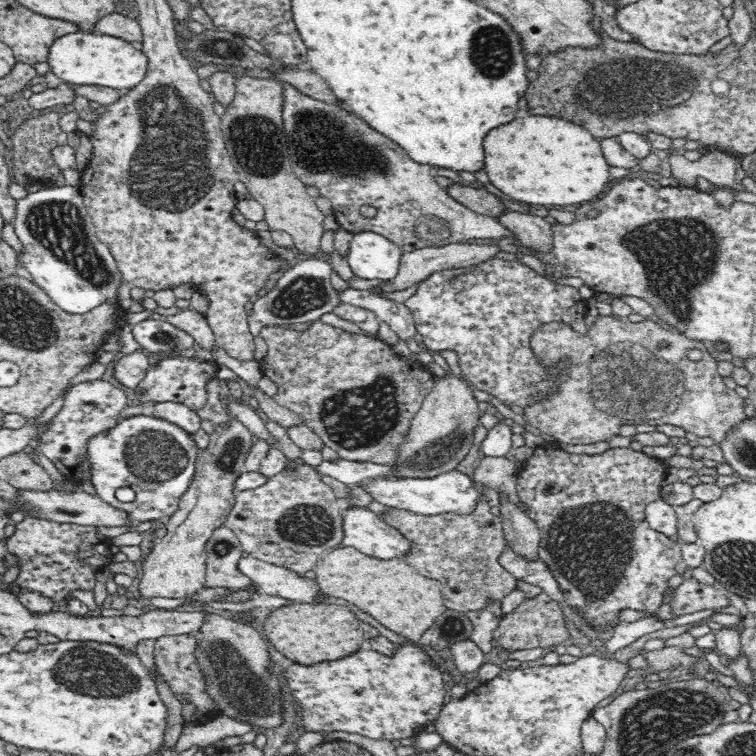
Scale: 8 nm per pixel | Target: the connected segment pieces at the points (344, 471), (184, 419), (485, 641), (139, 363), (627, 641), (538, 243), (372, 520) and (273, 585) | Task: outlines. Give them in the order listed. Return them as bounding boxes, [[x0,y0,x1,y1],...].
[[312,458,393,484],[145,402,201,435],[466,603,502,654],[114,348,149,388],[605,616,664,658],[496,209,553,254],[334,506,410,560],[237,556,324,604]]

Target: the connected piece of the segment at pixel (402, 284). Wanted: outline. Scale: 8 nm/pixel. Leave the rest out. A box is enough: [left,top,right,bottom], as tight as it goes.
[374,243,500,292]

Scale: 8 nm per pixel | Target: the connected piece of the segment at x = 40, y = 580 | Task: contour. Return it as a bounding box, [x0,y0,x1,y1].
[6,517,113,603]

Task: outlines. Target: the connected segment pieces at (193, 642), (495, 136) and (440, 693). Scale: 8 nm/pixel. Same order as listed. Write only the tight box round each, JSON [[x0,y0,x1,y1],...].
[[154,634,220,724],[484,118,613,208],[285,641,446,740]]

